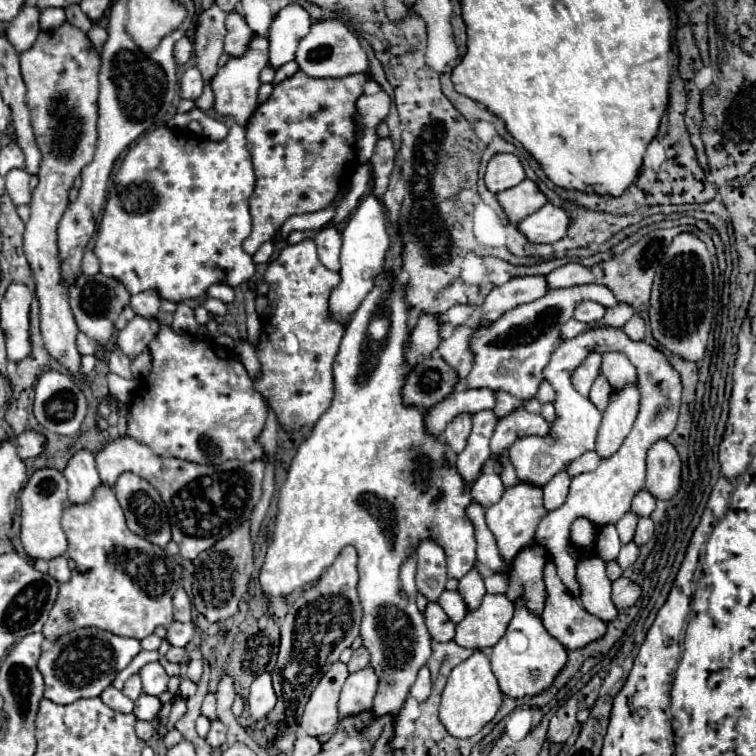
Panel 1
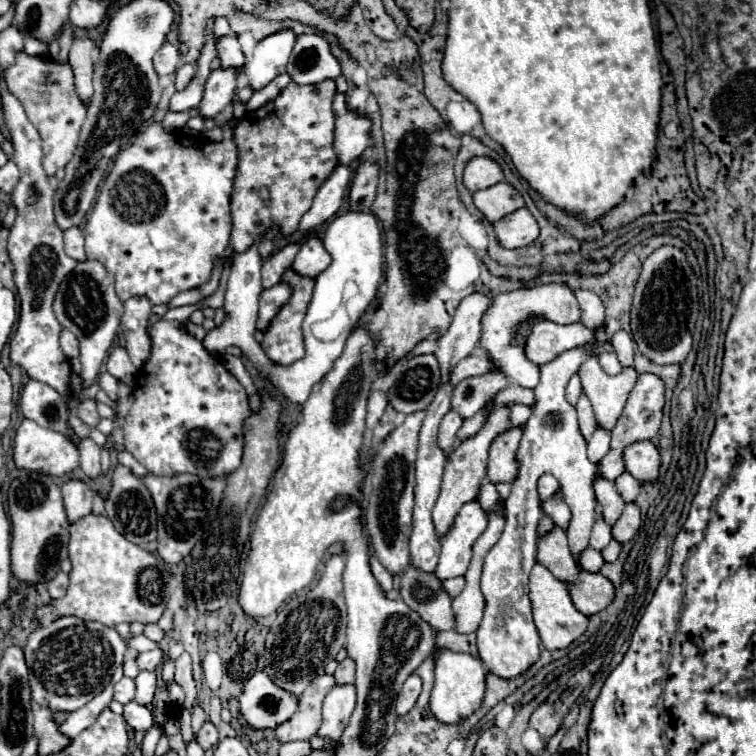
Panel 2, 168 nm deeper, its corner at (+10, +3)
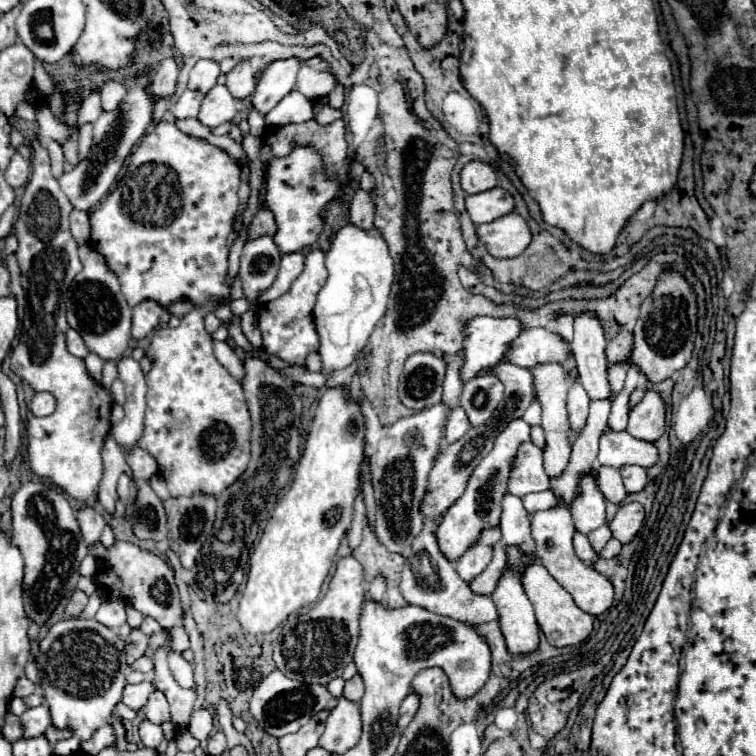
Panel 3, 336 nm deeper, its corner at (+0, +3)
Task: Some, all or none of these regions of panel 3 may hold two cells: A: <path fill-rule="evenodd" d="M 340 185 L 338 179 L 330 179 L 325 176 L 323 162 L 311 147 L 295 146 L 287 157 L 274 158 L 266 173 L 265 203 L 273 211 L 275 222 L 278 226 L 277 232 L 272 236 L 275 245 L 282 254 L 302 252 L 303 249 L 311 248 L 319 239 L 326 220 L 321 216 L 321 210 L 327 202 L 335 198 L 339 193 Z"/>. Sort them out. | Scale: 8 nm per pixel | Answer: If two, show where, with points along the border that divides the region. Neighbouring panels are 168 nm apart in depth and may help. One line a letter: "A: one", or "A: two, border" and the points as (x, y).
A: one

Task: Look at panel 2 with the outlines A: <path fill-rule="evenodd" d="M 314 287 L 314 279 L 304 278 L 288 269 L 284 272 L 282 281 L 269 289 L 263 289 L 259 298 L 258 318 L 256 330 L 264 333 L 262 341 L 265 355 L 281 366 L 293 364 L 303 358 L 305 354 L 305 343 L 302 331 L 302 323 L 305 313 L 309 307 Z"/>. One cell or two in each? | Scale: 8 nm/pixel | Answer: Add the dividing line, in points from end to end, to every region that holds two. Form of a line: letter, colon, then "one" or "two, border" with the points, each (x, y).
A: two, border (282, 281), (286, 281), (293, 288), (292, 293), (274, 315), (264, 332)

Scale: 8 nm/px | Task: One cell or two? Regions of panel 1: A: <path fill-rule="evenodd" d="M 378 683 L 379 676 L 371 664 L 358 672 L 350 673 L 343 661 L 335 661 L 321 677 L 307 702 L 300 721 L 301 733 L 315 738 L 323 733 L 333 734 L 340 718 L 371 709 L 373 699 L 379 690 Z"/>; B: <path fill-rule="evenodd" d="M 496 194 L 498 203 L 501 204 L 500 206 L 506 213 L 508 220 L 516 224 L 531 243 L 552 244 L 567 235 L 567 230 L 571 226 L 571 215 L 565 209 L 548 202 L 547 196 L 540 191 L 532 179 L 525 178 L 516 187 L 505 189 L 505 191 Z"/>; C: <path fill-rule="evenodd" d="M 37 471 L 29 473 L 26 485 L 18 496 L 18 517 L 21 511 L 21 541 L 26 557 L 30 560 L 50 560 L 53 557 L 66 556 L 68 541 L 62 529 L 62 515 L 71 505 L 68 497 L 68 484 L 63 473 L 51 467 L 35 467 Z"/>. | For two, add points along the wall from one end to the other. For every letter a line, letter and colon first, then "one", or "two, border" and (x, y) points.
A: two, border (350, 673), (346, 677), (339, 694), (337, 708), (340, 717)
B: two, border (548, 202), (545, 202), (535, 212), (529, 214), (516, 224)
C: one

